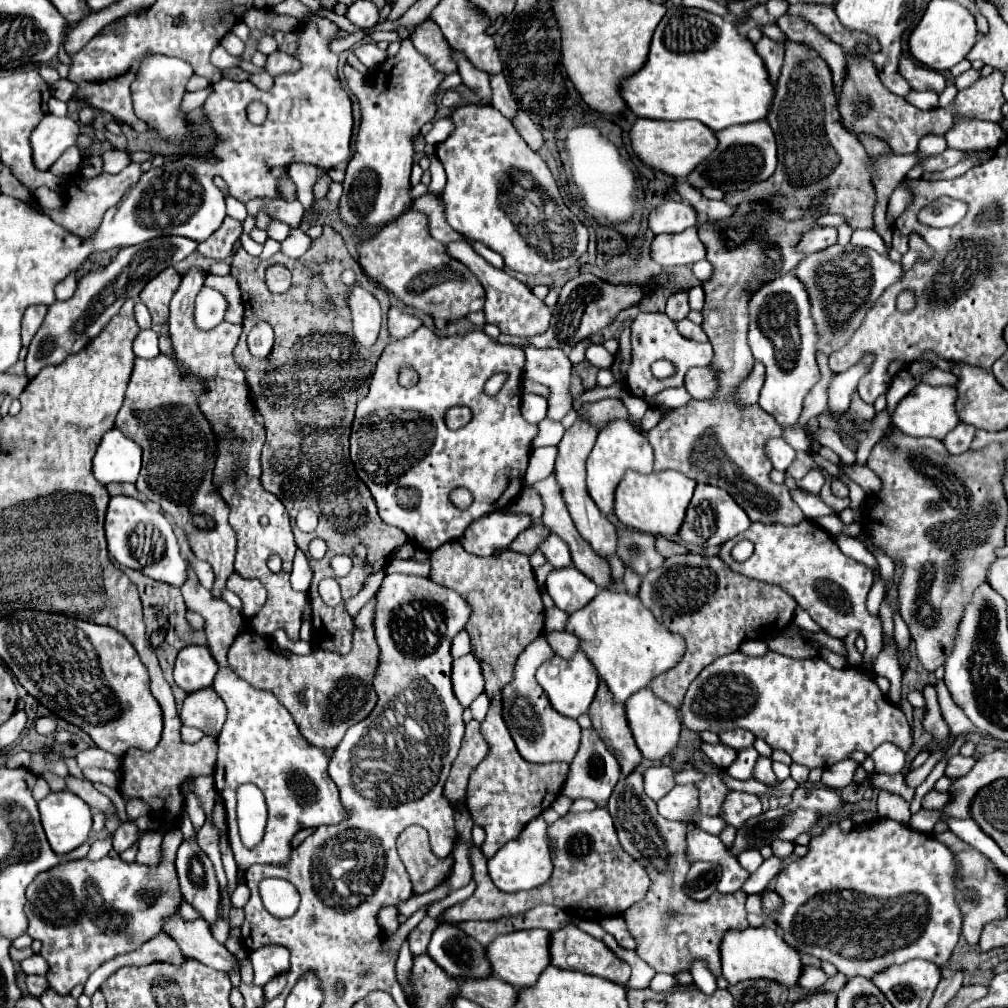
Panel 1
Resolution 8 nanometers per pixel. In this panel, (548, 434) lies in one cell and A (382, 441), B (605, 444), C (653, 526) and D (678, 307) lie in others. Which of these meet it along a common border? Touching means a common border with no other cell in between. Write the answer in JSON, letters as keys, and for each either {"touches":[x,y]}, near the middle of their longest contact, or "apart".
{"A":{"touches":[535,436]},"B":"apart","C":"apart","D":"apart"}

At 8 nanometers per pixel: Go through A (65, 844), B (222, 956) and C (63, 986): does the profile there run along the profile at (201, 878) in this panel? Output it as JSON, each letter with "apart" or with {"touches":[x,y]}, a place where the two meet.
{"A":"apart","B":{"touches":[206,921]},"C":{"touches":[176,871]}}

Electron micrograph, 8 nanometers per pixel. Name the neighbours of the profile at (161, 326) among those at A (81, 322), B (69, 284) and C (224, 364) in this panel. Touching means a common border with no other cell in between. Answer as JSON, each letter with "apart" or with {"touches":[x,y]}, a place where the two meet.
{"A":{"touches":[152,278]},"B":"apart","C":{"touches":[168,319]}}

